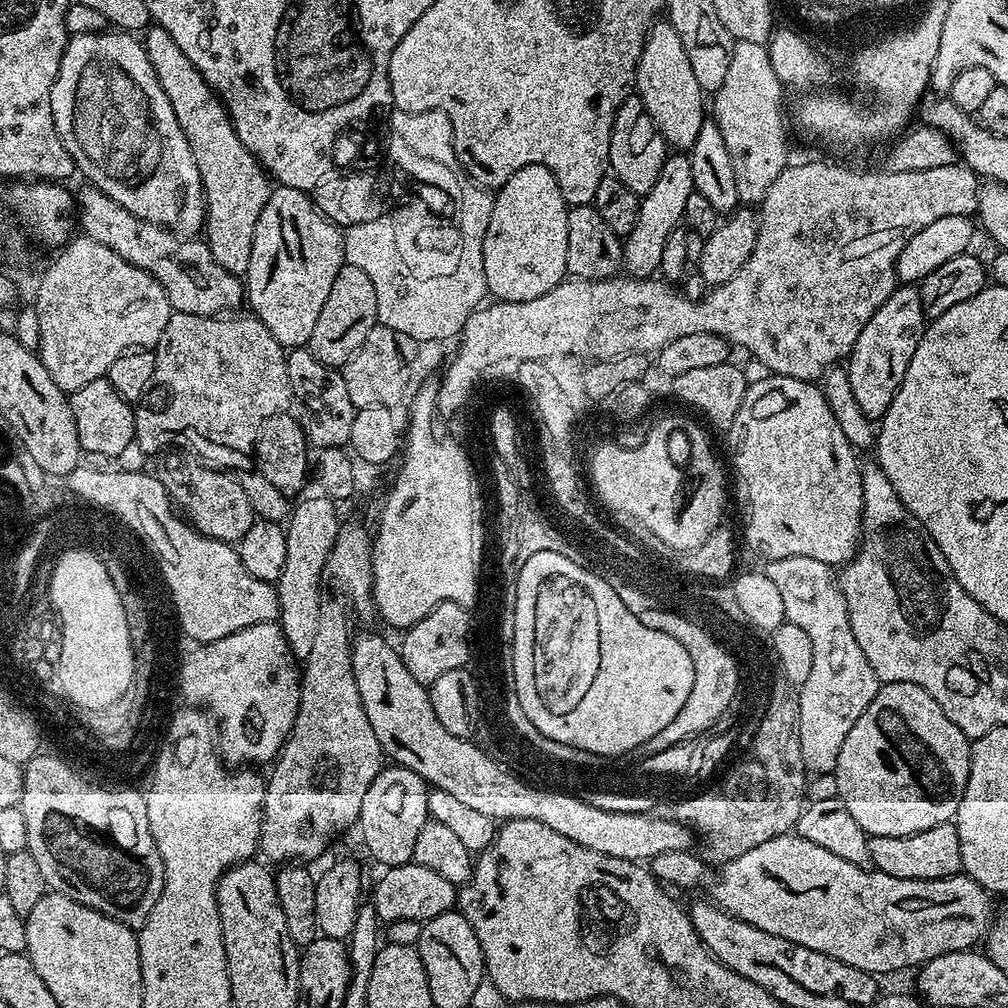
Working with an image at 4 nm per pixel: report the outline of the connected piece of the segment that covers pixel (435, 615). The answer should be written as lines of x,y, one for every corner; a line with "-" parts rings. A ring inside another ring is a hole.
442,602
426,614
414,625
407,629
398,643
398,651
406,670
418,678
418,682
425,686
431,686
435,680
442,678
450,670
458,670
469,663
468,655
472,648
468,645
468,639
472,636
472,620
469,609
454,602

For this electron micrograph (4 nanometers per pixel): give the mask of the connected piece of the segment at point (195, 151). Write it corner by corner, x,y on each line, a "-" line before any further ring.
152,26
143,33
142,43
162,90
166,90
166,98
170,98
174,118
178,118
178,126
182,126
182,134
198,166
204,187
203,239
218,266
243,277
250,266
254,226
258,226
258,218
268,201
270,177
260,167
254,154
242,146
223,102
204,81
200,71
186,58
186,54
178,50
170,34

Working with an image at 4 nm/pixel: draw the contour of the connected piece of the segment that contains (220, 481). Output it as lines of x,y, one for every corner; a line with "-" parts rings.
176,452
163,456
159,457
161,460
156,464
156,476
160,479
159,487
167,490
173,505
187,517
192,527
201,536
224,540
230,545
239,542
242,534
250,530
254,519
252,503
248,497
249,489
238,486
238,482
234,482
232,476
207,468
195,459
187,460

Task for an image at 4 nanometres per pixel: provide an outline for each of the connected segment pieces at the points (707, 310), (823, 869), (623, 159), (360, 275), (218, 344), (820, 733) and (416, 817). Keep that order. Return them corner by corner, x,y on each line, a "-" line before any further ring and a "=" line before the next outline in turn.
816,160
813,164
796,164
796,162
789,163
788,167
782,170
782,174
778,174
778,178
774,178
773,185
770,186
770,190
766,190
766,198
761,200
758,205
758,219
759,227
756,229
756,241
754,242
754,250
750,254
750,258
746,258
746,262
742,262
742,270
738,270
738,274
734,274
734,278
730,278
730,282
725,284
717,284
711,290
709,290
703,298
698,301
692,302
688,299
684,292
677,290
671,283
665,282
660,278
613,278
610,280
582,280
579,278
566,278
558,286
554,286
554,290
550,290
546,294
542,294
542,298
530,298
530,302
506,302
501,300
499,302
488,302
483,306
476,309
476,311
470,314
470,318
464,324
464,329
461,330
458,337
458,343
460,345
456,348
456,357
448,364
448,369
444,372
444,381
438,384
438,408
456,408
456,404
459,404
462,408
460,400
468,402
464,399
464,388
469,388
468,380
472,380
472,372
477,373
480,377
483,377
487,373
487,369
484,364
493,364
492,360
496,360
500,365
503,365
508,360
514,360
513,362
521,362
524,360
536,360
536,359
557,359
562,356
585,356
585,361
595,362
598,360
614,360
617,356
629,356
630,354
638,354
639,356
648,356
649,354
659,354
663,348
670,346
670,342
676,341
678,338
686,338
686,334
702,334
703,332
713,332
719,336
723,336
728,341
729,345
735,346
736,344
740,348
745,348
748,351
747,355
751,359
758,362
766,362
769,373
777,376
785,376
786,378
798,378
799,380
810,380
813,382
819,381
823,377
825,372
830,371
831,368
837,367
841,362
847,361
848,355
854,350
854,342
858,342
858,334
862,334
862,329
866,326
866,322
870,322
870,318
874,318
874,310
878,310
878,306
882,306
882,302
886,302
886,298
890,298
890,294
898,286
896,278
896,263
898,262
898,254
902,254
902,250
906,246
906,242
910,242
910,238
914,238
914,234
918,234
918,230
923,230
924,227
930,226
930,222
938,222
938,218
950,218
951,216
967,216
971,217
973,213
979,209
980,206
980,190
982,187
981,177
977,176
971,168
965,166
963,163
957,162
950,166
937,166
935,170
910,170
909,172
889,172
887,170
881,170
881,172
855,172
852,168
839,168
836,164
823,164
822,161
=
787,834
772,838
755,846
738,858
719,865
716,881
712,884
711,899
720,908
725,908
731,916
737,916
744,922
750,922
752,926
758,926
758,930
766,930
766,934
774,934
778,938
786,938
786,942
798,942
798,946
806,946
806,950
818,950
818,954
826,954
838,962
846,962
846,966
854,966
863,972
881,974
880,972
896,972
899,968
919,969
929,964
934,958
951,952
966,952
975,949
988,935
988,929
994,919
993,897
978,882
974,882
966,874
957,874
938,878
937,880
911,880
910,878
894,878
890,874
882,874
875,870
859,868
854,862
846,862
846,858
838,858
838,854
830,854
823,846
818,846
806,838
795,834
=
630,94
618,106
614,126
610,134
610,154
608,162
611,175
622,181
627,188
634,190
639,197
643,197
658,182
658,174
662,174
662,166
666,159
666,145
660,132
654,126
650,114
640,97
=
342,265
338,270
338,278
330,285
330,294
318,314
318,322
314,326
314,334
310,334
307,349
331,368
340,368
362,346
362,338
370,334
370,330
378,323
378,298
374,295
374,286
370,277
358,266
=
173,312
166,322
154,349
154,378
134,408
134,440
142,451
159,453
165,436
193,448
197,457
206,452
219,464
228,464
230,446
246,452
260,420
274,406
291,401
285,348
257,316
236,315
240,314
221,318
=
778,558
769,560
762,571
768,575
770,582
778,589
782,598
784,618
787,623
802,626
810,638
814,658
810,675
806,682
799,685
800,713
797,714
795,735
799,737
802,762
809,773
835,773
838,750
842,750
842,742
846,742
846,734
850,734
850,726
862,718
862,710
874,702
881,682
874,674
870,662
866,662
866,654
862,654
862,646
858,646
858,638
854,638
854,630
850,626
850,614
846,606
846,598
842,594
837,577
829,565
818,562
814,558
=
399,766
381,767
379,774
370,782
366,798
362,798
362,810
358,821
360,836
368,847
368,852
380,866
393,868
409,863
414,854
414,842
418,833
429,822
428,794
430,785
414,770

